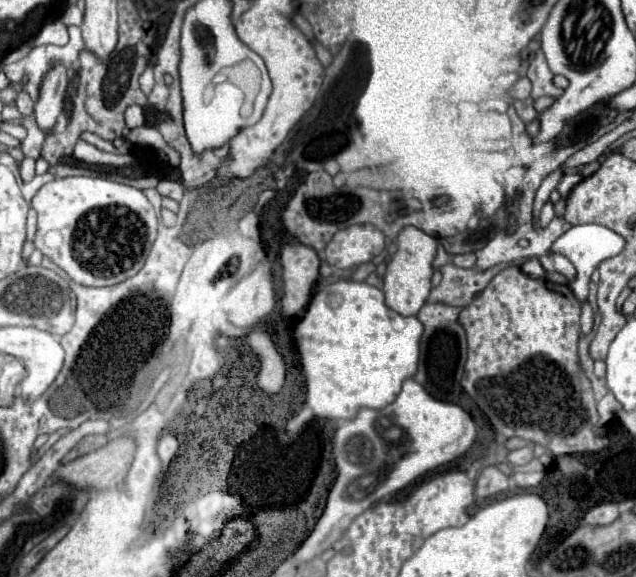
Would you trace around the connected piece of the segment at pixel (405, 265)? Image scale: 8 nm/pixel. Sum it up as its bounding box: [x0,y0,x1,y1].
[383,225,439,317]

